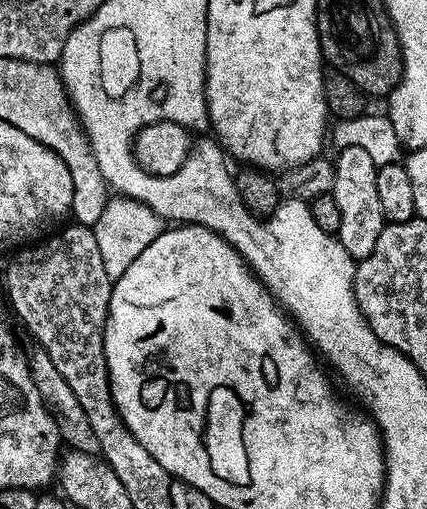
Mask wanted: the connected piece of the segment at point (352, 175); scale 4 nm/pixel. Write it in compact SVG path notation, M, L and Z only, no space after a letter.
M344 147L336 155L338 160L333 163L335 182L332 191L336 208L340 208L340 228L336 236L355 260L361 260L376 248L382 227L387 225L386 217L380 212L380 195L376 192L378 167L374 166L363 148Z

